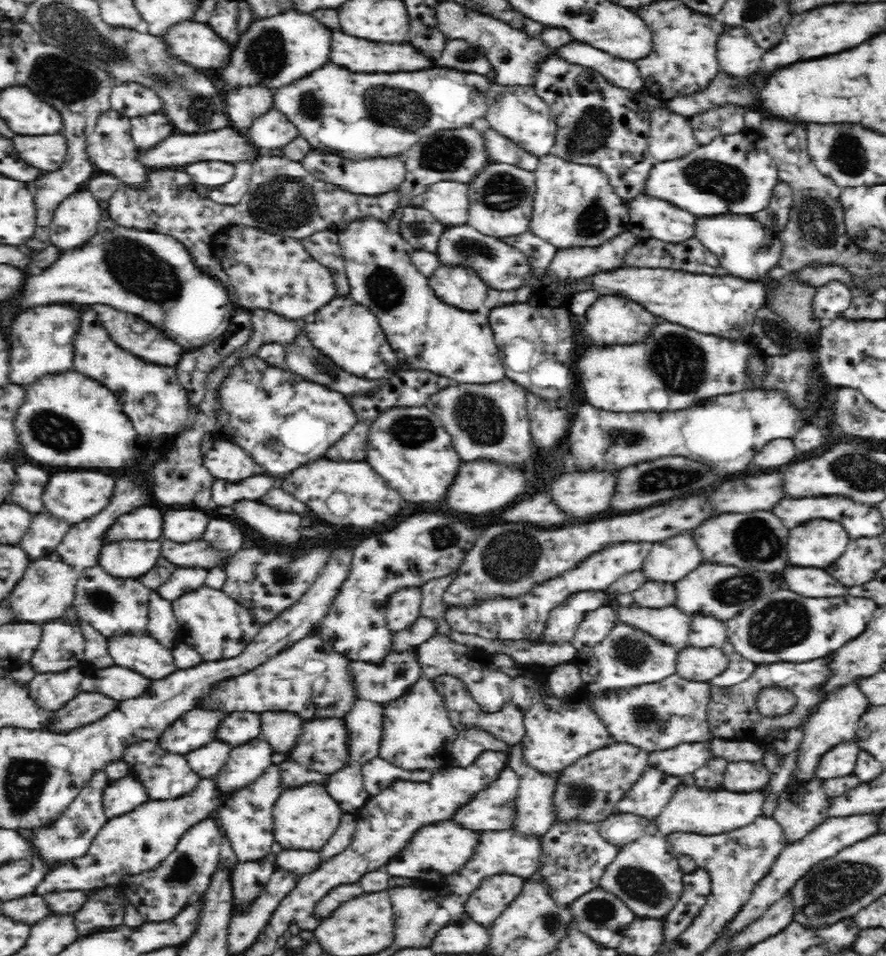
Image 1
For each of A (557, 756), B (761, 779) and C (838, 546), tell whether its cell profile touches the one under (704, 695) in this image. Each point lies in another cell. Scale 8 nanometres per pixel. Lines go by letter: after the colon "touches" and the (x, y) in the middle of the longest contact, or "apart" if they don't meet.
A: touches (601, 718)
B: apart
C: apart

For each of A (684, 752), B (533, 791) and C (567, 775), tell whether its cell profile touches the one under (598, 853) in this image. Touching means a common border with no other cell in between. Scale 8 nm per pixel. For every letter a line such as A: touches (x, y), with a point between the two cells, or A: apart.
A: apart
B: touches (551, 827)
C: touches (579, 820)

